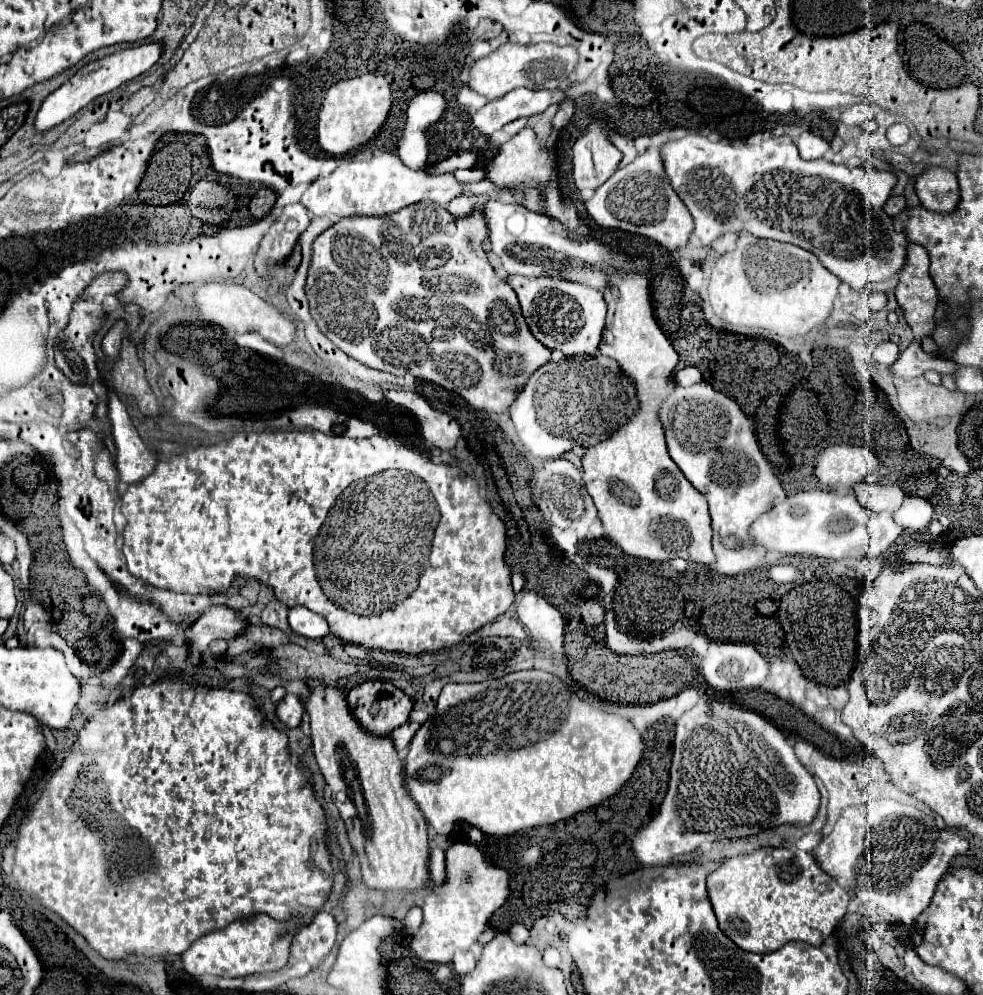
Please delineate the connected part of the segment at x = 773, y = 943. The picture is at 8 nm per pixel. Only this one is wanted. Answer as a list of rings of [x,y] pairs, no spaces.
[[[760,848],[750,854],[740,854],[726,858],[720,868],[708,874],[708,896],[716,912],[720,930],[736,942],[742,950],[756,954],[768,954],[790,940],[802,940],[812,946],[820,946],[844,918],[850,896],[840,888],[808,854],[792,854],[788,848]]]

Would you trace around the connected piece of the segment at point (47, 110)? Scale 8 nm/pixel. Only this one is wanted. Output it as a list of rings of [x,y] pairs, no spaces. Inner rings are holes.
[[[144,44],[144,46],[136,46],[136,48],[126,48],[126,50],[120,50],[112,56],[106,56],[106,58],[100,58],[100,60],[94,60],[90,62],[88,66],[80,68],[66,84],[62,84],[56,92],[52,92],[40,106],[38,114],[36,114],[36,120],[34,120],[34,132],[42,134],[42,132],[48,132],[52,130],[54,126],[62,124],[64,120],[72,118],[76,112],[80,112],[86,104],[90,104],[92,100],[96,100],[98,96],[102,94],[108,94],[116,88],[120,88],[124,82],[140,76],[142,72],[146,72],[162,54],[162,44]]]

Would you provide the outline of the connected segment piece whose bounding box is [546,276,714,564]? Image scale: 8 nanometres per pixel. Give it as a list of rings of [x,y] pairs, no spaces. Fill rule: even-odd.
[[[620,276],[612,278],[612,282],[614,286],[604,292],[604,298],[608,302],[608,318],[598,352],[620,364],[622,372],[636,386],[636,398],[640,406],[636,414],[628,418],[628,422],[622,424],[618,430],[614,430],[606,440],[584,450],[584,486],[594,501],[595,509],[572,509],[568,514],[568,507],[571,509],[571,505],[567,500],[567,491],[555,492],[552,484],[551,487],[546,484],[546,504],[552,512],[552,520],[562,530],[582,530],[582,536],[586,534],[588,538],[606,536],[611,542],[624,548],[628,556],[640,556],[640,560],[655,562],[682,558],[689,562],[712,564],[714,554],[708,502],[684,478],[680,468],[676,468],[674,460],[668,454],[664,426],[660,424],[660,408],[668,394],[676,388],[672,372],[678,366],[678,354],[674,352],[672,344],[662,334],[652,316],[648,278]]]

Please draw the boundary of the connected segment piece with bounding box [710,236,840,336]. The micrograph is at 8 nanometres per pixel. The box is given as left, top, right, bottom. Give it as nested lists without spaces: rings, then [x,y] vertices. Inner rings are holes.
[[[740,240],[736,248],[724,254],[710,276],[710,302],[714,312],[720,312],[720,318],[728,324],[764,324],[764,328],[780,328],[780,332],[788,332],[788,336],[800,336],[800,332],[810,332],[820,326],[832,312],[832,304],[838,296],[840,280],[828,272],[812,252],[802,250],[798,246],[776,242],[764,244],[764,248],[776,248],[776,252],[788,252],[788,256],[800,256],[800,260],[808,260],[808,272],[792,284],[792,288],[780,288],[780,292],[760,292],[752,280],[748,280],[748,272],[744,272],[744,252],[752,248],[756,240]],[[814,284],[814,286],[812,286]]]

